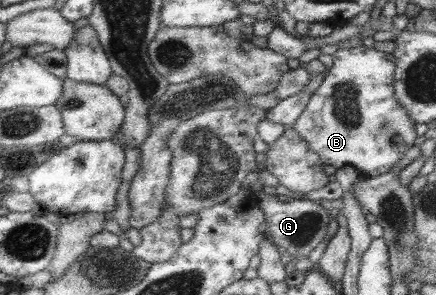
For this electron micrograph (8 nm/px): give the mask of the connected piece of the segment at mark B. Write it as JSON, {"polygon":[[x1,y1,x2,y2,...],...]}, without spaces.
{"polygon":[[362,44,337,49,332,57,333,64,290,127,317,153,325,166,338,170,351,165,364,177,389,172,416,137,416,123,394,95,393,54]]}

